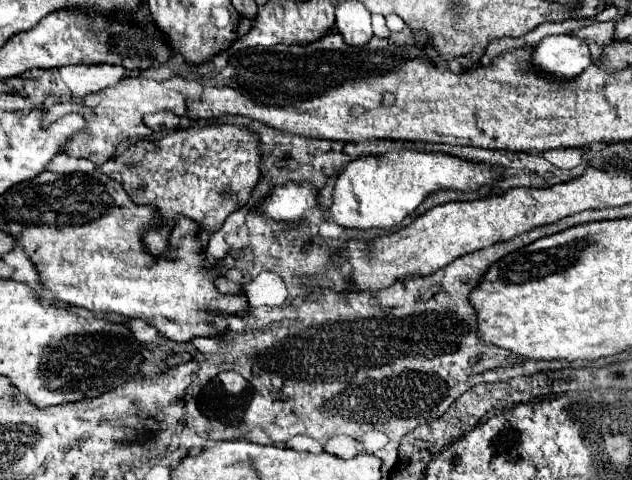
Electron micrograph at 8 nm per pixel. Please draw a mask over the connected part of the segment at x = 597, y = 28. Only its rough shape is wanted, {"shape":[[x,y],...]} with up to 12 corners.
{"shape":[[615,20],[594,21],[573,30],[573,36],[600,46],[613,42]]}

